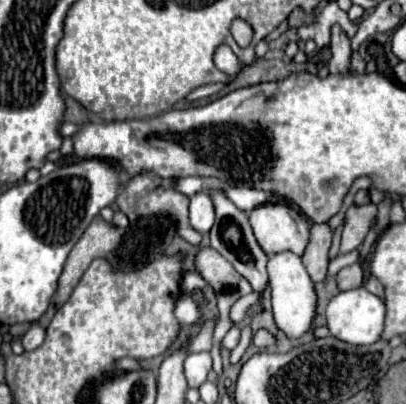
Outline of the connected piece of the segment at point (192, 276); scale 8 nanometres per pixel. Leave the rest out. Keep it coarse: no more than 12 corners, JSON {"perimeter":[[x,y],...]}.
{"perimeter":[[184,272],[180,278],[182,290],[194,290],[204,284],[198,272]]}

